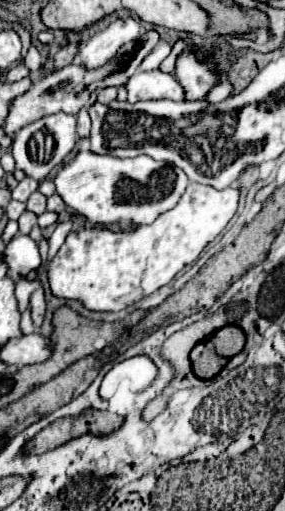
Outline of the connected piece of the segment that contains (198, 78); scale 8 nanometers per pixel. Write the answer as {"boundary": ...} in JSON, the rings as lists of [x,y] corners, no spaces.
{"boundary":[[[187,50],[177,58],[175,78],[187,90],[187,100],[203,100],[219,80],[219,72],[213,62],[199,62],[195,52]]]}

